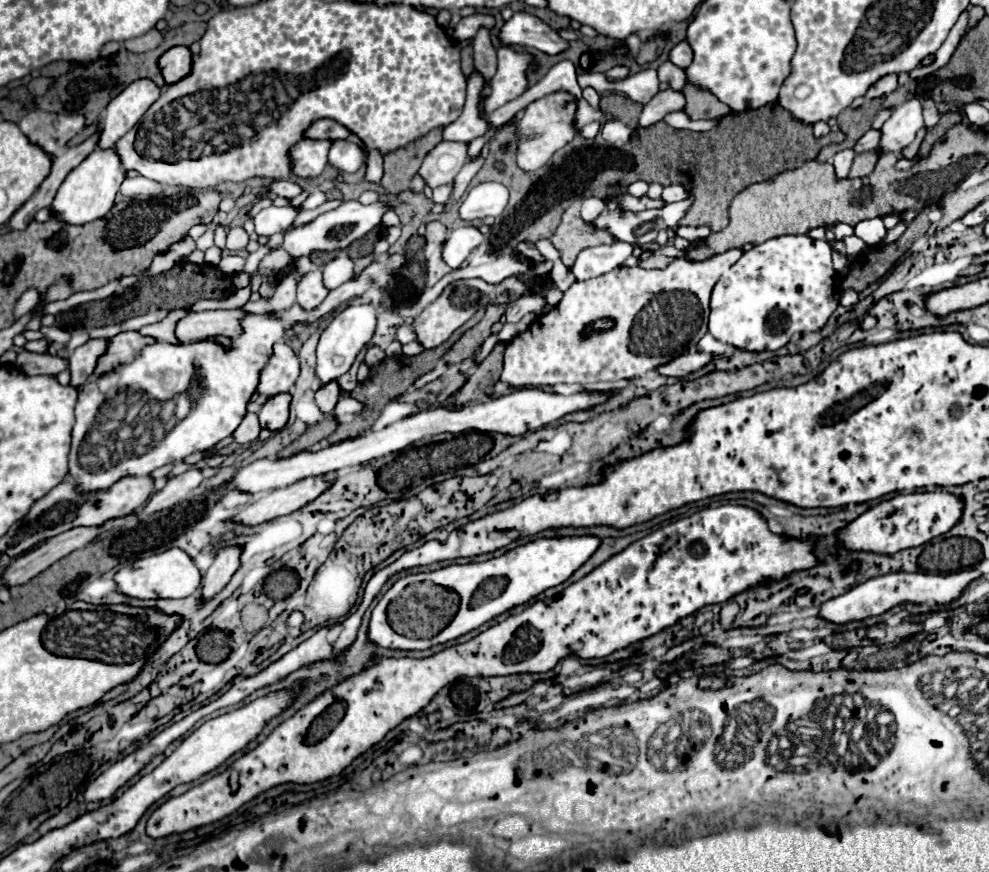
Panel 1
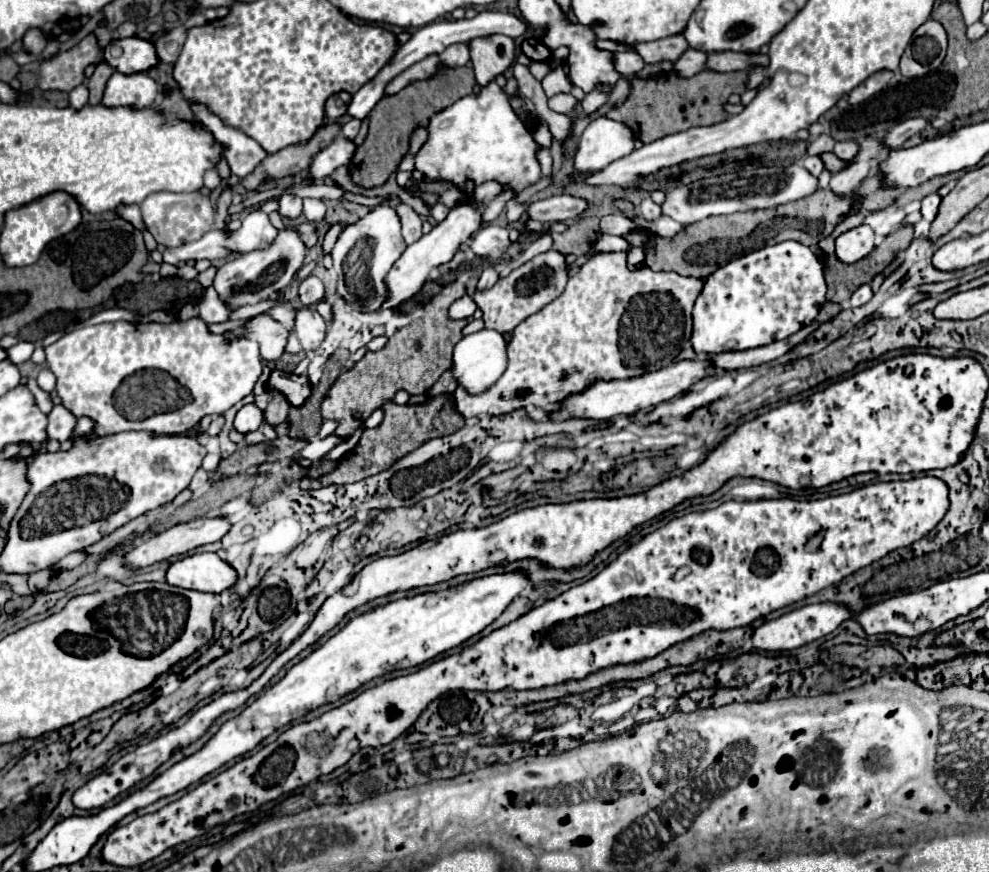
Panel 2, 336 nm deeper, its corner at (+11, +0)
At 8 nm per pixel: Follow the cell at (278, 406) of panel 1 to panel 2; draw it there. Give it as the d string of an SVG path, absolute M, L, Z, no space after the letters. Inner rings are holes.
M249 403L249 405L245 405L245 407L237 413L237 417L235 417L235 429L237 429L239 433L257 431L263 421L265 421L263 409L259 409L257 403Z

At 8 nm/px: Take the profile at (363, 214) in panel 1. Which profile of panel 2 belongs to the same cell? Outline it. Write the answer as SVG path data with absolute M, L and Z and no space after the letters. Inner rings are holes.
M285 227L279 231L277 239L267 249L243 253L237 259L221 265L215 275L213 285L215 285L221 301L227 307L255 305L255 303L267 299L269 295L281 291L283 287L287 287L293 281L293 277L297 275L297 271L305 265L305 255L307 255L307 245L301 241L299 231L295 227Z

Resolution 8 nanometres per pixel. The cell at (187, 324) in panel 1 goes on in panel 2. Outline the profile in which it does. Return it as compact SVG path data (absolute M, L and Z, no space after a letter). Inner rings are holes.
M303 307L297 311L295 335L297 335L303 351L317 349L325 339L325 331L327 331L327 323L313 307Z

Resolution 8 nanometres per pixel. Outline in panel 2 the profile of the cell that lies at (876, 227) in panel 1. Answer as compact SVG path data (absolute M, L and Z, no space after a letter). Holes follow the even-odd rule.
M859 225L835 241L835 253L843 263L855 263L863 259L867 253L871 253L875 247L875 235L869 225Z

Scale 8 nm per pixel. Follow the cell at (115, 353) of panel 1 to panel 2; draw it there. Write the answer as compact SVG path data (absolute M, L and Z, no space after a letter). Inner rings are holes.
M121 308L103 310L65 330L59 341L45 347L45 355L49 369L57 377L61 403L75 417L87 415L95 419L97 435L141 429L159 435L183 435L205 415L221 415L253 393L265 367L257 343L245 337L211 333L207 323L199 317L171 323L138 323L137 315ZM169 379L175 379L181 387L173 387L173 381ZM185 391L189 397L183 397Z

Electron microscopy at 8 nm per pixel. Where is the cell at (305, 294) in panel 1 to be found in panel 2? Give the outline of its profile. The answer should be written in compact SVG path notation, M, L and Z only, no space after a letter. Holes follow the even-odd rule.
M307 277L301 281L299 285L299 301L305 305L305 307L311 307L315 303L319 303L325 295L325 289L323 289L323 283L317 279L317 277Z

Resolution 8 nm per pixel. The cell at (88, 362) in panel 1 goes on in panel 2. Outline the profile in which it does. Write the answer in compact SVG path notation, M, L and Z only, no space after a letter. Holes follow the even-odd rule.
M61 403L53 407L53 411L49 413L49 425L47 425L47 433L49 439L57 439L57 441L65 441L71 437L71 431L75 427L75 415L65 409Z

